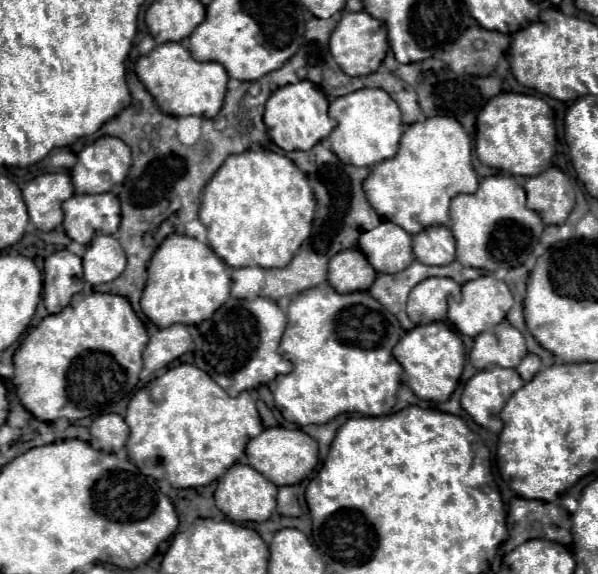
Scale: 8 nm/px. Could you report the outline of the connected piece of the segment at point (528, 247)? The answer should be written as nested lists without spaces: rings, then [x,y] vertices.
[[[510,175],[484,177],[476,193],[456,195],[450,203],[450,217],[456,239],[456,259],[464,267],[486,271],[522,265],[544,231],[544,223],[536,211],[526,209],[524,189]]]

